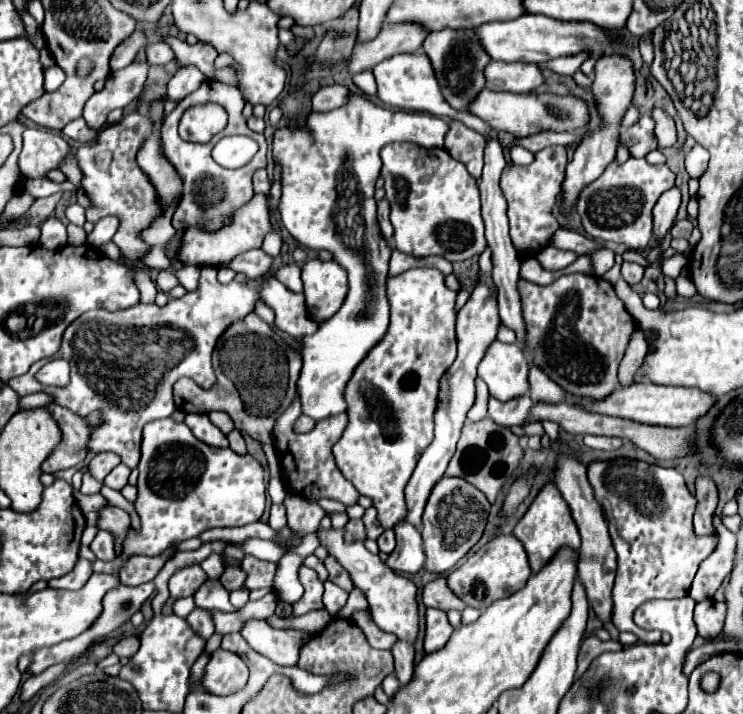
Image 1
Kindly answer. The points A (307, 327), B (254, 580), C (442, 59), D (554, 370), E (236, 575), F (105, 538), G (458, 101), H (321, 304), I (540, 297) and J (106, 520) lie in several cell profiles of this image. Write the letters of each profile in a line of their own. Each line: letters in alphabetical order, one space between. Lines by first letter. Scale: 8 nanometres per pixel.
A
B
C G
D I
E
F
H
J

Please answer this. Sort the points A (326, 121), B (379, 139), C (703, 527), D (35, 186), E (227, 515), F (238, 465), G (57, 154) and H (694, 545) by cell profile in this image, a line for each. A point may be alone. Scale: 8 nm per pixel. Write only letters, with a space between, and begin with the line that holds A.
A B
C
D
E F
G
H

